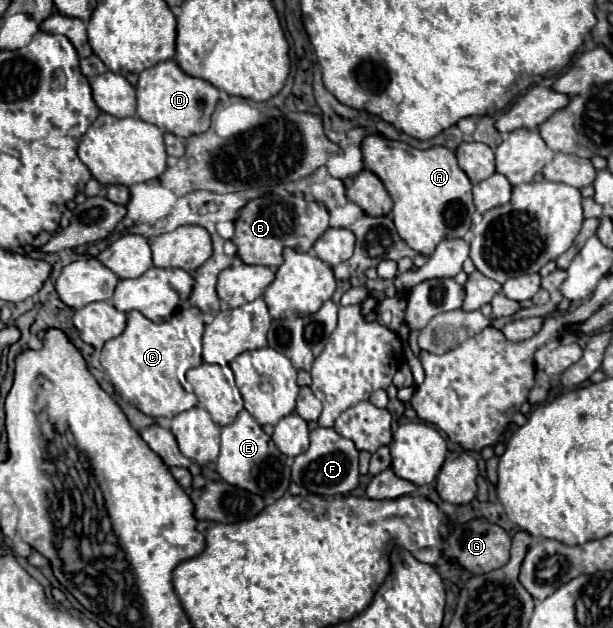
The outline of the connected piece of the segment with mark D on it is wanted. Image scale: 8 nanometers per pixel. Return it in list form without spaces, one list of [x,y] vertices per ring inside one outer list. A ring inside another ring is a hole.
[[[174,60],[160,62],[144,70],[140,74],[136,94],[138,94],[138,118],[178,138],[188,138],[206,132],[210,128],[212,112],[218,104],[218,90],[206,80],[184,74]]]

